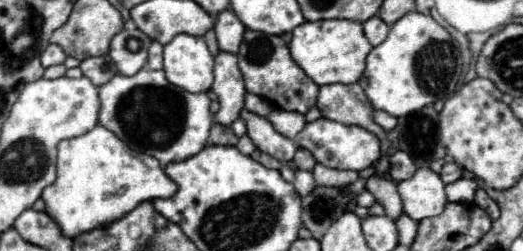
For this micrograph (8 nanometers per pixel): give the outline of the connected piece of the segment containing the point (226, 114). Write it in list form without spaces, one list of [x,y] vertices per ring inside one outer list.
[[[220,51],[214,65],[212,91],[218,95],[220,101],[220,109],[214,115],[214,119],[216,123],[230,127],[240,117],[240,111],[244,109],[244,95],[246,95],[242,73],[238,71],[236,55]]]

